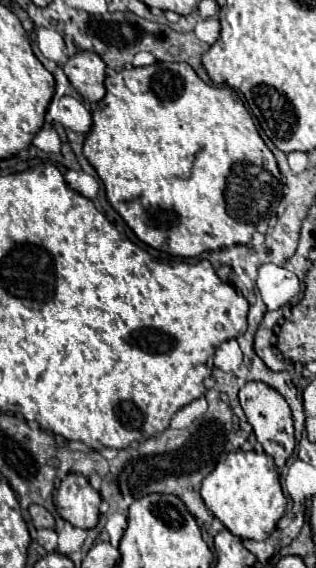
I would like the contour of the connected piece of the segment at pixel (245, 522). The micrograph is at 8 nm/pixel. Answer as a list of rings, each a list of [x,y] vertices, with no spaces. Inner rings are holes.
[[[232,452],[224,462],[220,462],[214,472],[210,472],[202,482],[202,500],[206,508],[238,538],[248,540],[266,540],[270,532],[276,528],[278,520],[286,512],[286,496],[280,488],[280,478],[274,460],[264,452]]]

